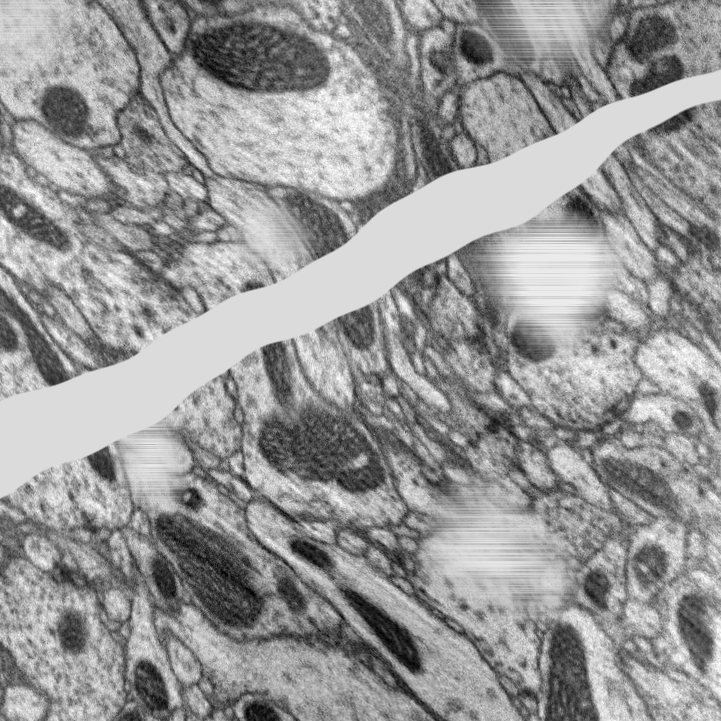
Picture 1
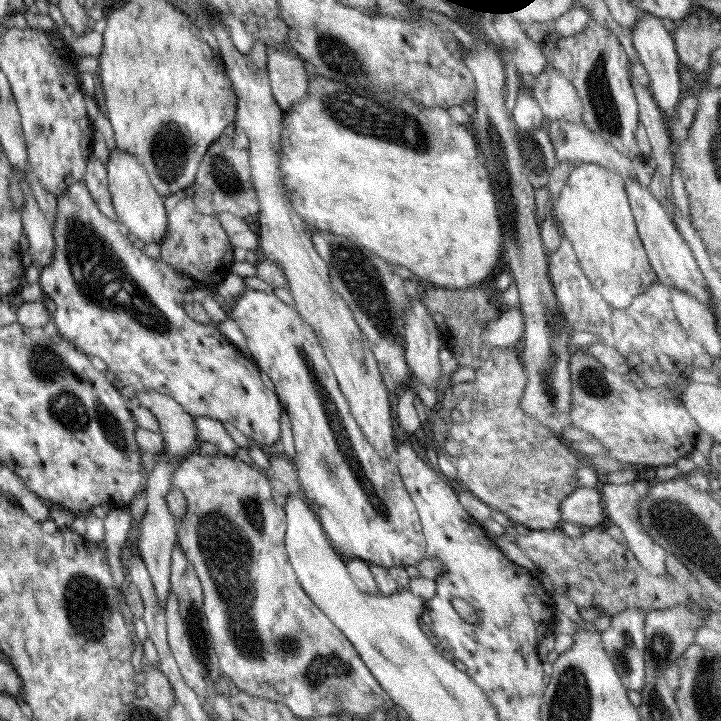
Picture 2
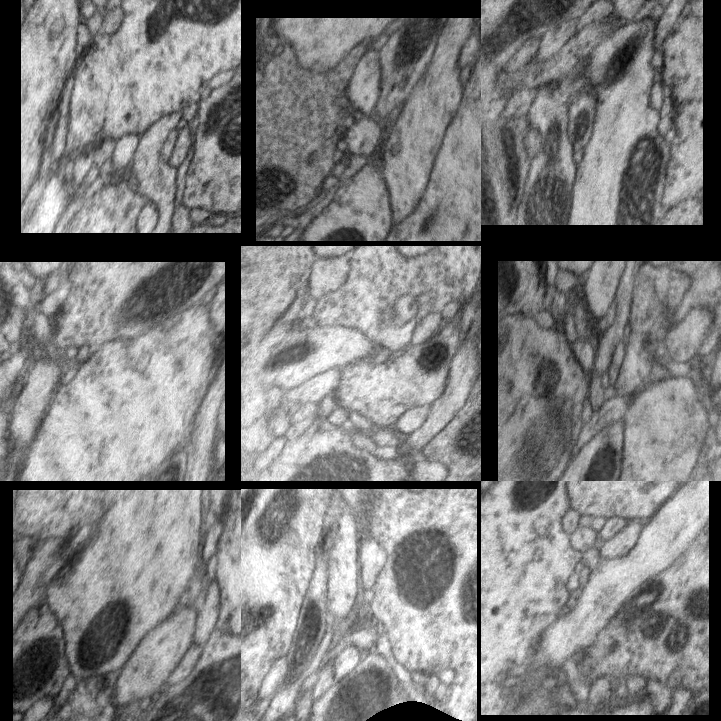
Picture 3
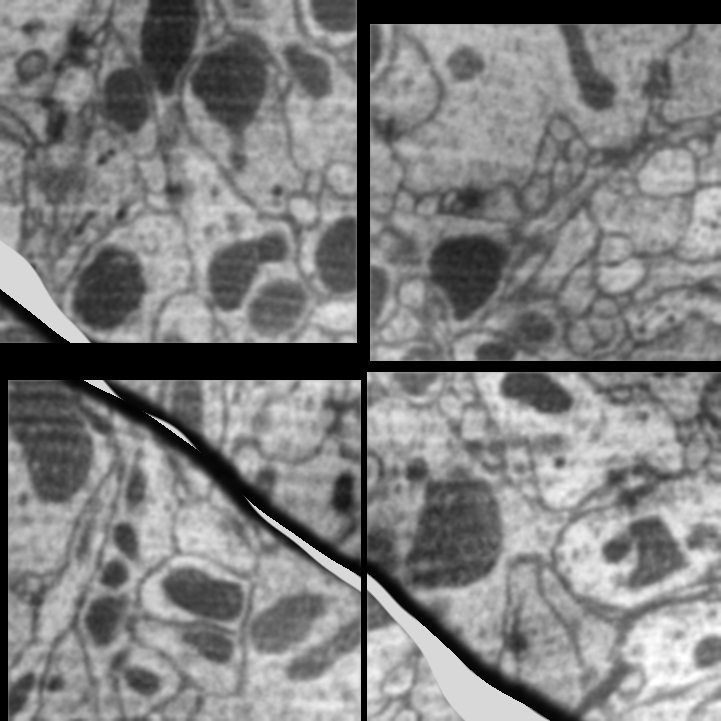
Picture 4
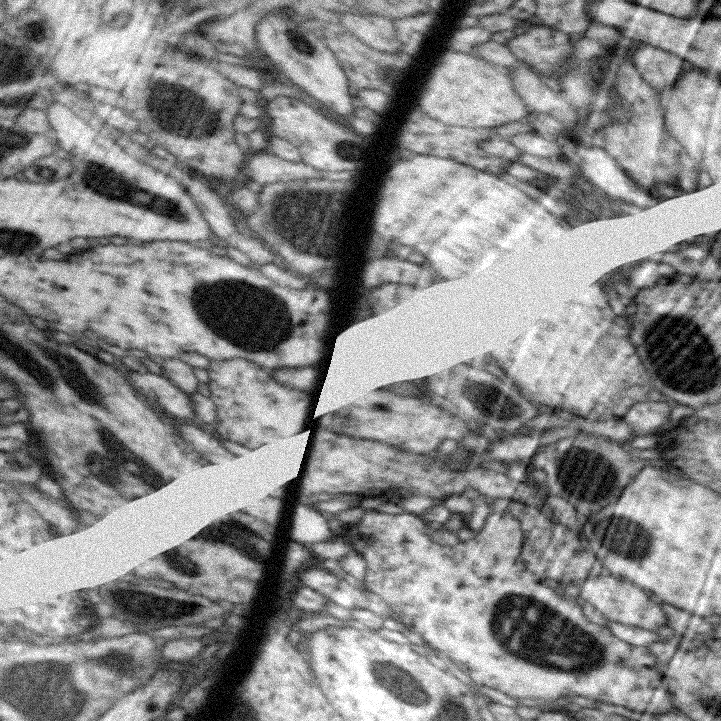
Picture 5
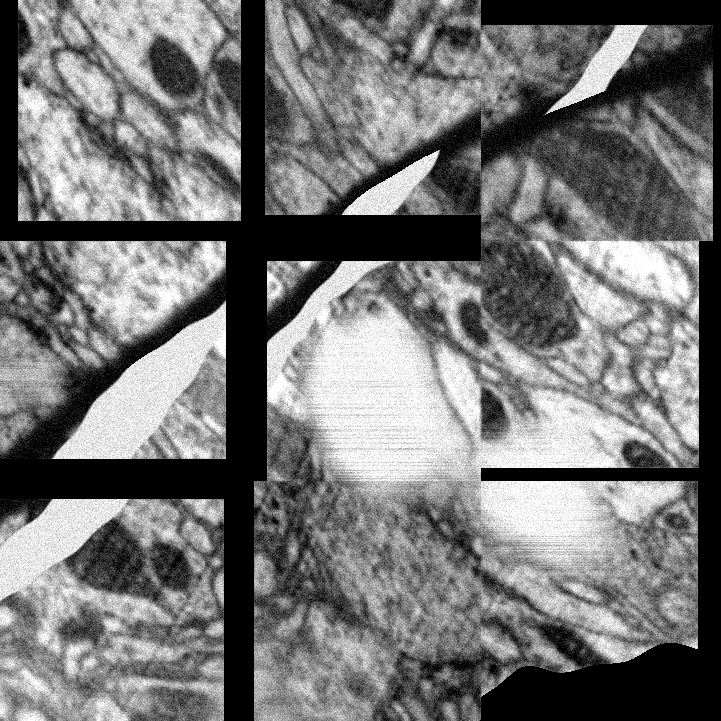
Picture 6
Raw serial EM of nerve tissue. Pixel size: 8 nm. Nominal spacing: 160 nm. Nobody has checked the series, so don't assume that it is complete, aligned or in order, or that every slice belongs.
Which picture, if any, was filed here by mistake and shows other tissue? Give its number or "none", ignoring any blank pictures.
4

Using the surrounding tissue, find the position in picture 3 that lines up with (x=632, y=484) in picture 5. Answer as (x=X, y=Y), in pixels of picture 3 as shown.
(x=50, y=616)

